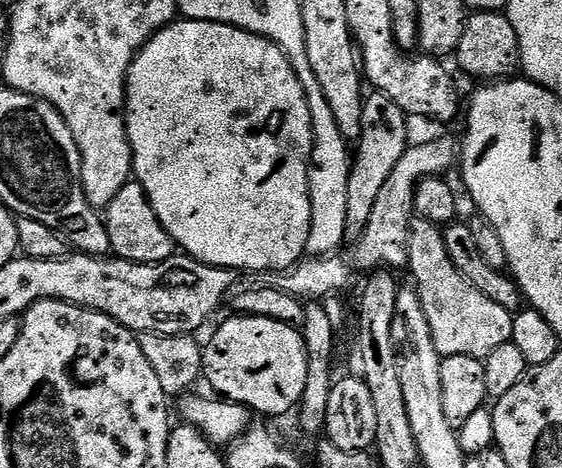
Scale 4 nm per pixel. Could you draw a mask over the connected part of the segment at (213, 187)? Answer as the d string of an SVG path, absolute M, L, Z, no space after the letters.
M184 18L183 20L173 20L169 22L168 25L156 31L156 34L137 51L136 57L132 59L132 63L128 68L128 75L126 77L126 121L128 123L128 139L132 145L132 172L135 181L142 184L142 188L146 192L146 196L158 216L158 220L166 228L166 232L172 238L173 243L175 243L179 249L180 246L184 249L181 251L183 251L187 257L196 258L198 261L206 263L207 266L222 266L225 270L234 270L237 272L243 272L243 270L272 270L271 272L279 272L288 270L305 257L308 249L310 222L308 164L312 156L312 117L310 116L308 101L304 98L302 84L298 80L298 76L294 72L290 60L284 55L282 48L278 48L276 42L272 42L268 38L263 38L257 34L252 34L249 30L243 30L237 26L222 24L221 22L199 22L193 18Z

